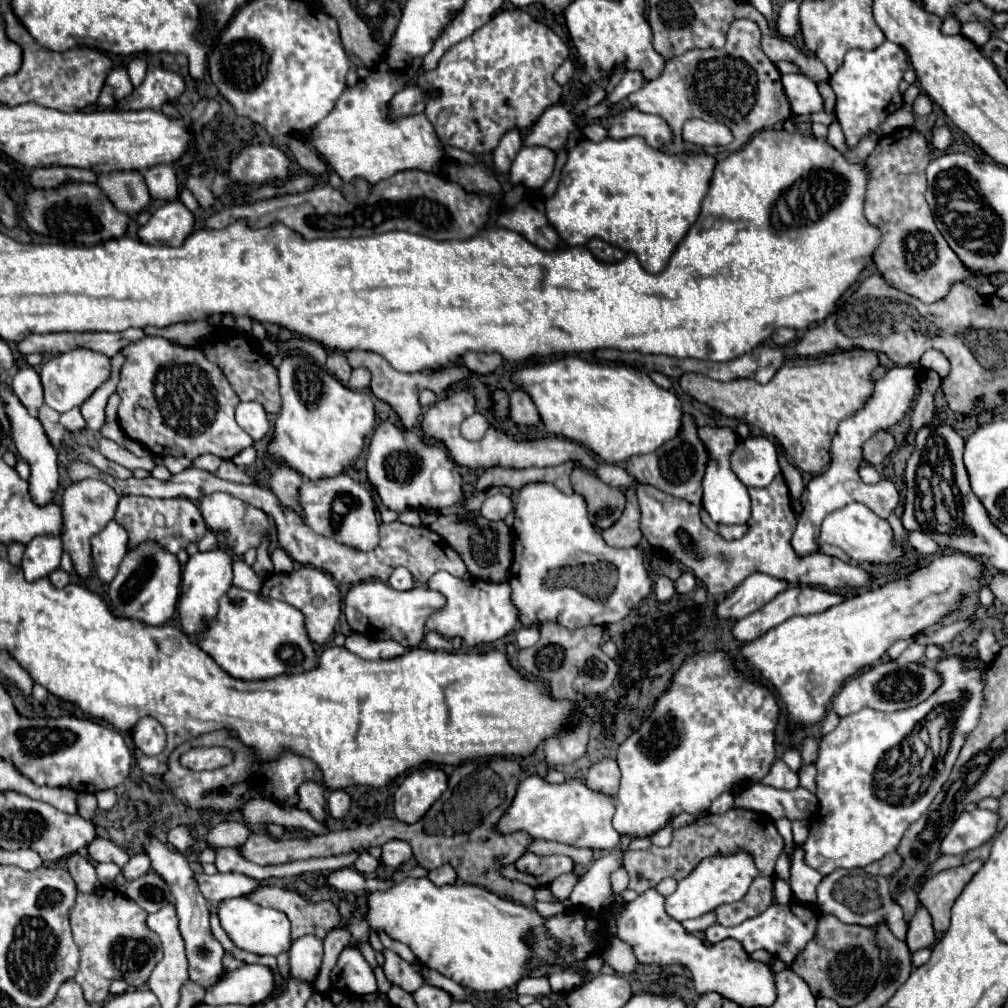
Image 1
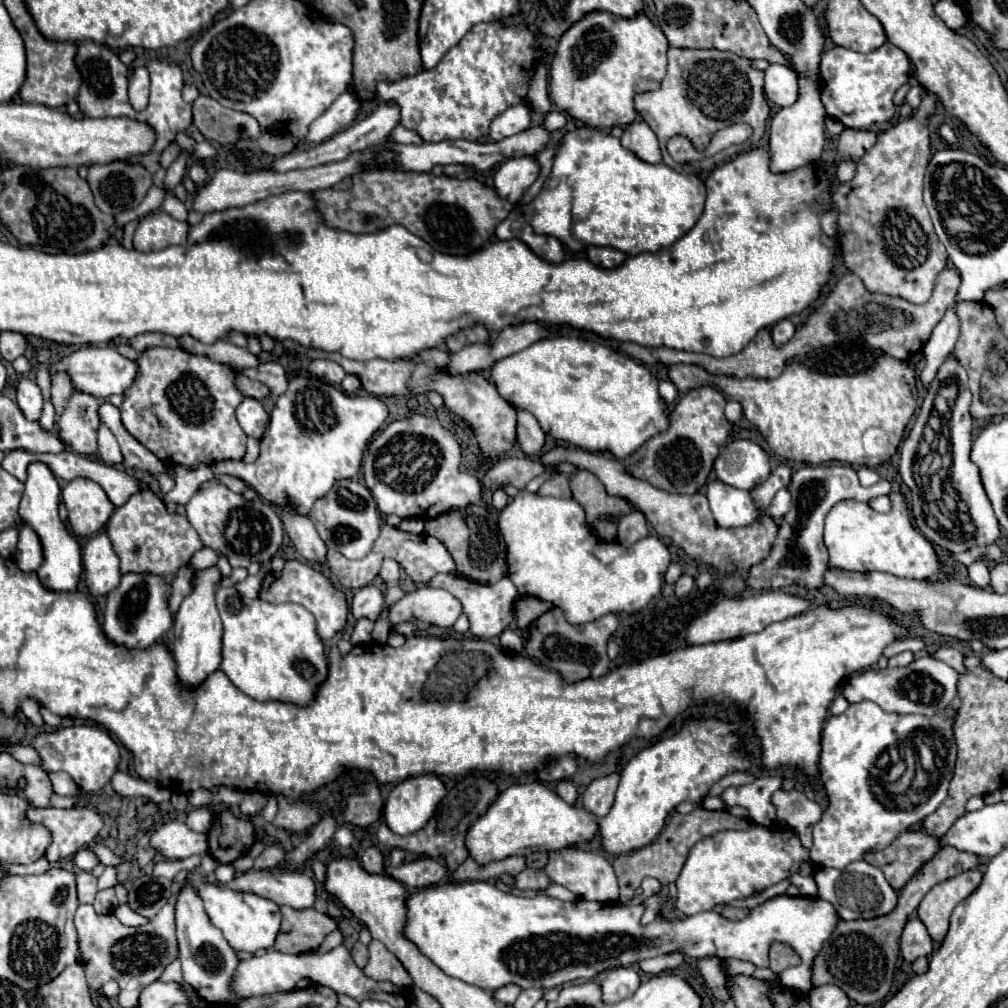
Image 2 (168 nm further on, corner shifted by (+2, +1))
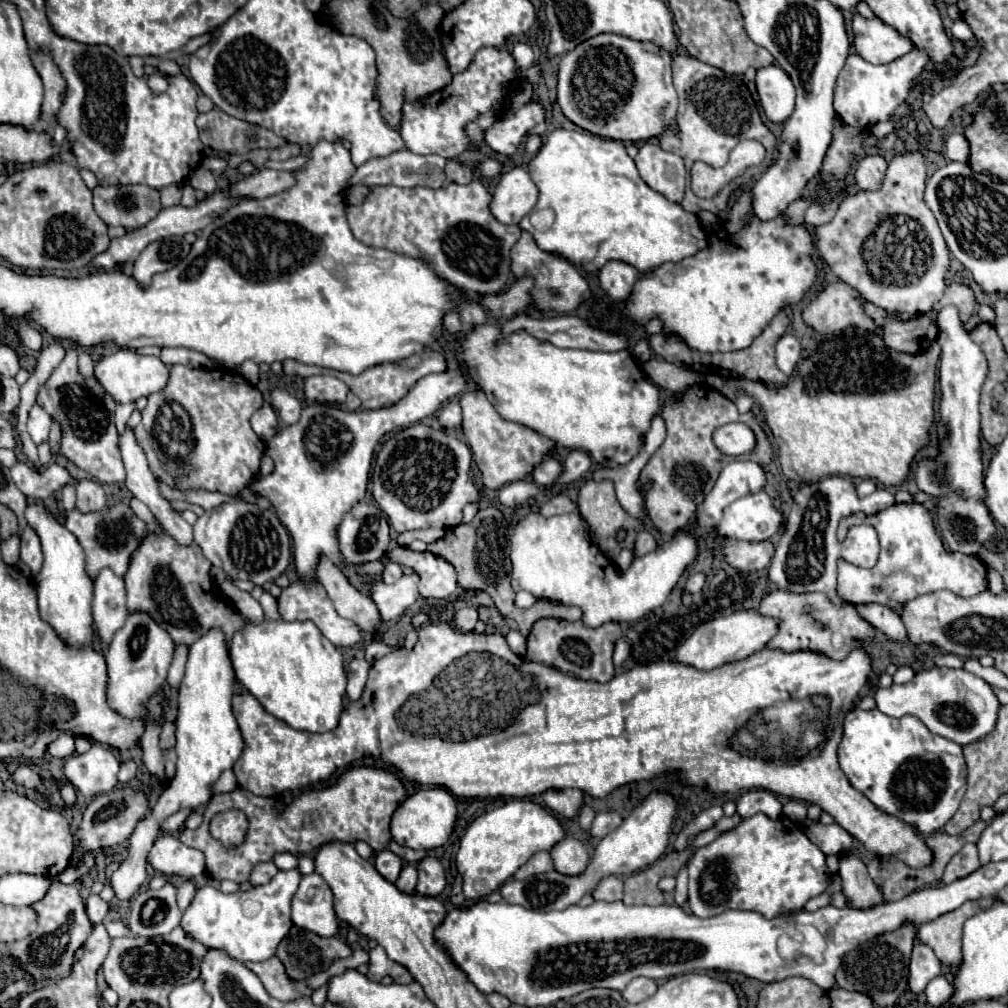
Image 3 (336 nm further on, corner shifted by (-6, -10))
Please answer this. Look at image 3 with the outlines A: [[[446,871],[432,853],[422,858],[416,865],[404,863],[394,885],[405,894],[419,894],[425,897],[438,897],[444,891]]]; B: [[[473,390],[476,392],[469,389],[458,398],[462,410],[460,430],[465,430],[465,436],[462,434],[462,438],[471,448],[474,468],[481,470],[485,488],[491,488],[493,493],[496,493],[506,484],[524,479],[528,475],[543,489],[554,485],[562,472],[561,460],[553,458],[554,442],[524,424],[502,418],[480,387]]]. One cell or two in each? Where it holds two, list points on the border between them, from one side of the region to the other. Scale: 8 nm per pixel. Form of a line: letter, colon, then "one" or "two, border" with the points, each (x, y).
A: two, border (416, 865), (417, 879), (416, 892)
B: two, border (552, 454), (548, 454), (537, 463), (532, 468), (530, 474)

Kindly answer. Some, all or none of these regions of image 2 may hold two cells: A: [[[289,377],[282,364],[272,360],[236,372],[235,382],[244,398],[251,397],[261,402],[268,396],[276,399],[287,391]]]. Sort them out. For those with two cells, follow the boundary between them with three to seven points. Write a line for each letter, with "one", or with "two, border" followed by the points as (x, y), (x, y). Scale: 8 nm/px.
A: two, border (240, 372), (262, 382), (268, 388), (270, 395)

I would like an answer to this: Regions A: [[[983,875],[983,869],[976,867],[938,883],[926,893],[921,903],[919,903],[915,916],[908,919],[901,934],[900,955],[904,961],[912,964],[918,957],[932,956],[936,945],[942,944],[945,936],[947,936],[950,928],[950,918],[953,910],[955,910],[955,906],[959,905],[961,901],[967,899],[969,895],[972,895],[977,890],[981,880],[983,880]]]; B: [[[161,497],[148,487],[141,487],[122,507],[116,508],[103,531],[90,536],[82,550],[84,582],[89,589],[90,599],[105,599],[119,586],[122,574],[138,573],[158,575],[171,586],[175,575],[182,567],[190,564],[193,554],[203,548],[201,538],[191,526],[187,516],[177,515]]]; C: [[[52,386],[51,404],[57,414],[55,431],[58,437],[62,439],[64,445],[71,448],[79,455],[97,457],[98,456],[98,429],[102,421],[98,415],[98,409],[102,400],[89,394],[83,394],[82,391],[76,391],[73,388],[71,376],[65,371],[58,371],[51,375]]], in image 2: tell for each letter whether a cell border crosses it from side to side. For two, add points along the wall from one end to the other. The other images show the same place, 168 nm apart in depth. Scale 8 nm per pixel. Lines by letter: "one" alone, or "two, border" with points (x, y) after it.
A: two, border (914, 916), (925, 927), (935, 945)
B: two, border (103, 531), (106, 533), (119, 559), (119, 572), (121, 574)
C: two, border (73, 388), (64, 408), (57, 415)

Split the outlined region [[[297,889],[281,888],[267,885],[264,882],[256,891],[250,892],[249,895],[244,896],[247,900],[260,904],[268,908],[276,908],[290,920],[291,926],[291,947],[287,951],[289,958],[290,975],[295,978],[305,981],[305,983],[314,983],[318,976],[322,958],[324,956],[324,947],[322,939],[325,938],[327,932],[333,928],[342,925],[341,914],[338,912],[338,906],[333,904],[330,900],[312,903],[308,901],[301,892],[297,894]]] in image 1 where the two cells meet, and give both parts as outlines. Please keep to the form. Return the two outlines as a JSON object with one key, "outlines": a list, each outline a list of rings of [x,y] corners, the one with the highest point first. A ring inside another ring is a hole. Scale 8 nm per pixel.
{"outlines":[[[[263,882],[260,888],[257,888],[256,891],[250,892],[249,895],[244,897],[247,898],[247,900],[255,902],[255,904],[260,904],[268,908],[276,908],[276,910],[284,912],[290,920],[292,941],[305,935],[315,935],[318,939],[324,939],[329,930],[342,925],[341,914],[337,910],[338,906],[333,904],[333,902],[328,900],[314,904],[308,901],[301,892],[297,894],[297,892],[295,892],[296,890],[295,888],[288,889],[271,885],[268,886]]],[[[315,935],[300,936],[292,941],[287,954],[290,975],[305,983],[314,983],[324,956],[322,939]]]]}

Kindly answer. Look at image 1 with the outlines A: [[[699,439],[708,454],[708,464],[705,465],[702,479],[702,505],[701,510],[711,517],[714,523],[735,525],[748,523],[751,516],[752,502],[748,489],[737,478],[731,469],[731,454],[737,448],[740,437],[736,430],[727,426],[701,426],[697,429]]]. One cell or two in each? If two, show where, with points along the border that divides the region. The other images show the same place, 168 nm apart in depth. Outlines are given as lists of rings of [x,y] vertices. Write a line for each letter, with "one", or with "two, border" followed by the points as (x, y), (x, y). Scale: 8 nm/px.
A: one

